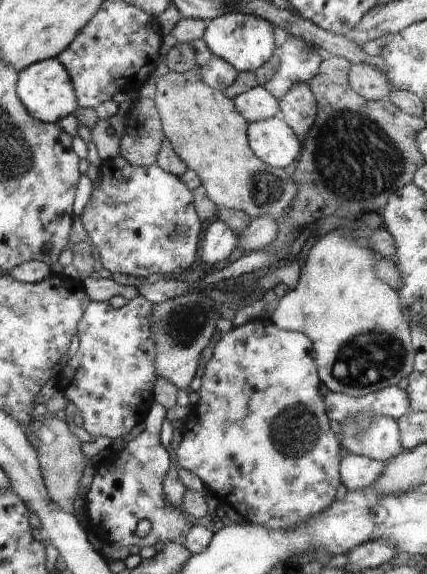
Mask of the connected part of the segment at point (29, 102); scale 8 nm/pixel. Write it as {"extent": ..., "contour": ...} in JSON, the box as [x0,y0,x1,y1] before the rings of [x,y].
{"extent":[18,58,78,124],"contour":[[[57,58],[32,64],[27,70],[22,71],[20,73],[18,92],[20,100],[23,100],[28,112],[40,122],[57,124],[62,118],[73,115],[78,108],[71,76],[68,76],[64,65]]]}

